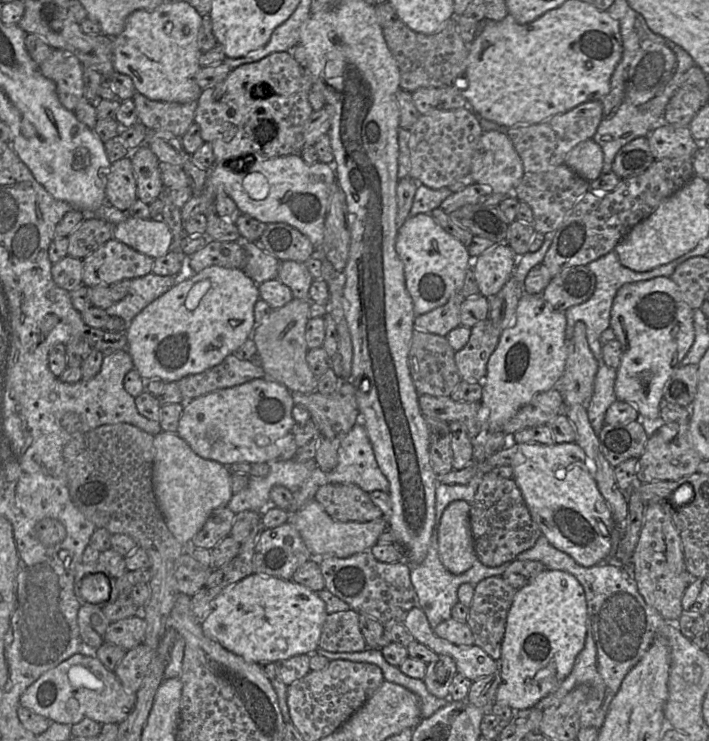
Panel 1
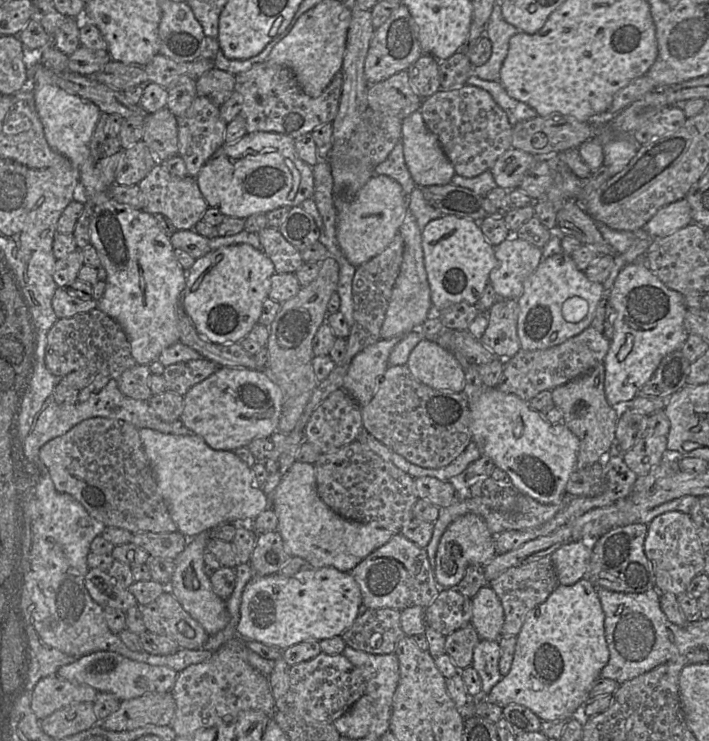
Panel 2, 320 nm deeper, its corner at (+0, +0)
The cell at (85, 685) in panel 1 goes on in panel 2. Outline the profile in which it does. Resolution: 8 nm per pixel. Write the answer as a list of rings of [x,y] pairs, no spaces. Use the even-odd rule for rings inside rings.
[[[97,651],[60,667],[56,675],[72,683],[88,685],[98,693],[111,693],[123,701],[138,698],[146,693],[170,692],[178,672],[166,666],[131,660],[115,652]]]

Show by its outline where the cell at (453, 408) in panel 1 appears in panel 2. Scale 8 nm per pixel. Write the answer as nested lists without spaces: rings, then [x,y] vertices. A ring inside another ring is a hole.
[[[591,325],[580,334],[553,347],[537,350],[520,349],[513,357],[505,361],[503,373],[495,388],[529,401],[539,392],[553,390],[603,363],[610,342]]]

